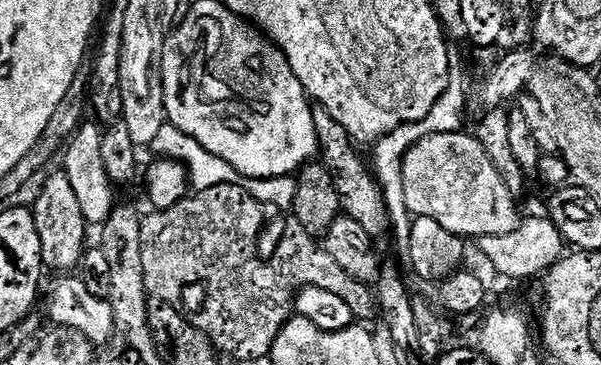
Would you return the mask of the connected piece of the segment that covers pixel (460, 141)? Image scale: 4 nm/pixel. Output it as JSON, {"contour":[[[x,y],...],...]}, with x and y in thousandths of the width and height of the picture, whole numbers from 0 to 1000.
{"contour":[[[710,359],[682,403],[669,447],[672,526],[684,562],[704,559],[709,573],[742,625],[767,627],[767,614],[817,614],[822,630],[852,627],[864,611],[865,584],[855,562],[857,529],[849,523],[834,466],[797,389],[794,370],[775,362]]]}

